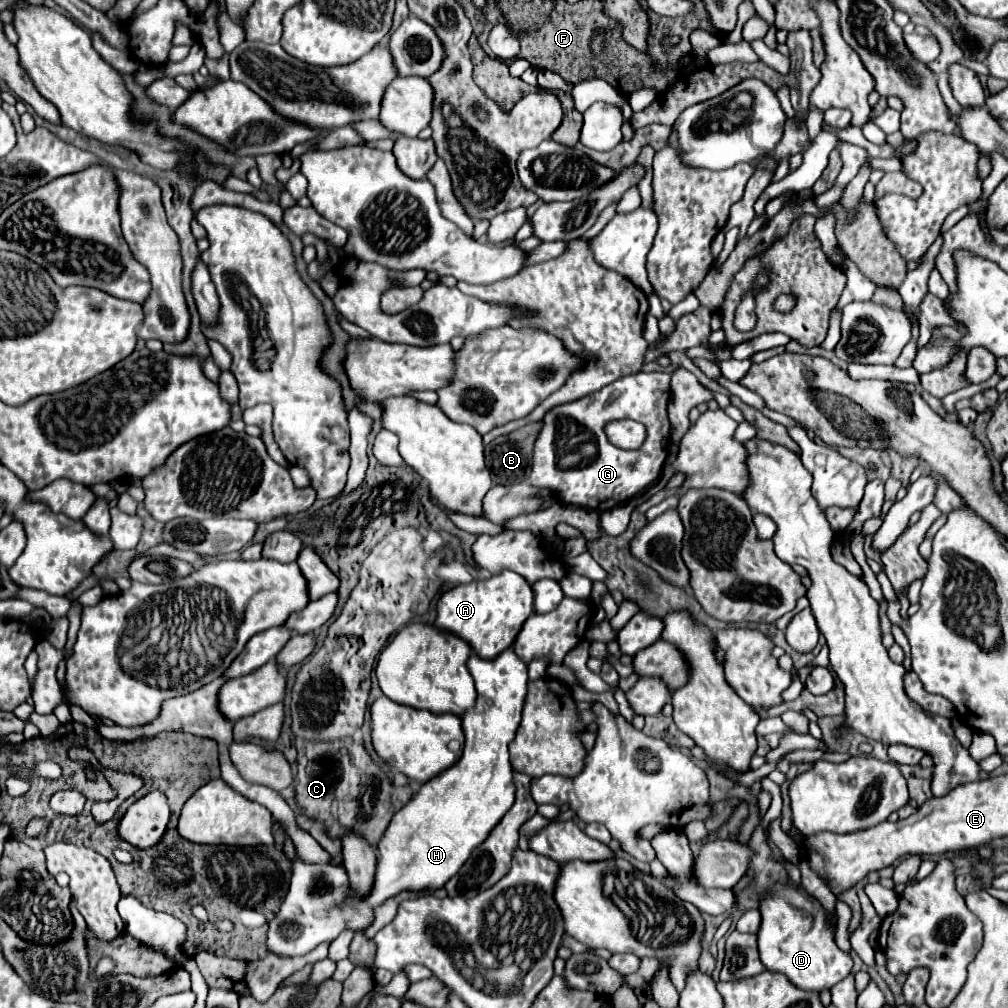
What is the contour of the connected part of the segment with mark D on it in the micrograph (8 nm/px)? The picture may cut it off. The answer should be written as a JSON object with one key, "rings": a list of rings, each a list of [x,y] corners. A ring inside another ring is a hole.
{"rings":[[[790,880],[776,882],[770,892],[760,898],[758,910],[762,916],[758,930],[758,950],[768,970],[782,972],[802,990],[818,992],[832,988],[848,976],[848,970],[852,970],[852,958],[848,952],[836,946],[836,926],[828,924],[828,920],[836,920],[836,914],[828,912],[802,886],[796,886]]]}

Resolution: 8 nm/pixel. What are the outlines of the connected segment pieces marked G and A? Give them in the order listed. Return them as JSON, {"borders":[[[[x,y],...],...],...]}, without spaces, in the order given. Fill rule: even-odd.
{"borders":[[[[636,372],[624,378],[618,378],[616,382],[604,386],[596,394],[588,394],[576,402],[568,402],[562,406],[552,408],[544,416],[544,426],[538,434],[536,446],[534,446],[534,462],[532,462],[532,474],[530,484],[538,488],[548,488],[566,504],[582,506],[596,512],[612,510],[614,506],[622,504],[626,498],[636,496],[644,486],[650,486],[664,466],[664,460],[668,456],[668,442],[670,442],[670,420],[666,416],[666,404],[670,400],[670,374],[664,372]],[[620,418],[638,420],[646,426],[646,440],[642,448],[638,450],[620,450],[612,446],[606,440],[604,424]]],[[[502,572],[488,580],[474,580],[444,592],[438,600],[436,612],[436,628],[460,636],[472,646],[474,654],[492,660],[512,646],[524,620],[532,614],[532,588],[518,574]]]]}

